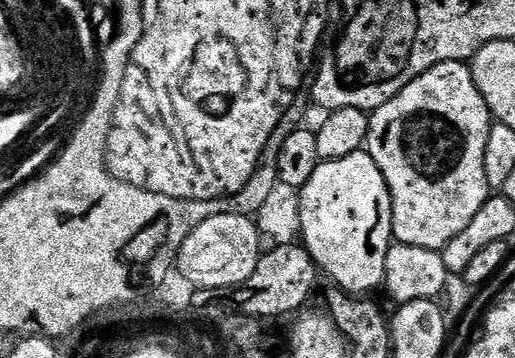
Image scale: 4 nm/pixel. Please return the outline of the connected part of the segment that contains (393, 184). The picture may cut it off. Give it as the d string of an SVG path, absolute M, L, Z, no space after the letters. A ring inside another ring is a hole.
M456 61L436 64L428 73L400 89L392 101L372 112L365 150L369 151L372 161L376 161L380 173L384 173L390 190L394 243L441 252L448 241L480 213L492 195L488 177L484 177L484 145L488 145L491 122L490 110L484 97L480 97L480 89L476 89L469 66Z

